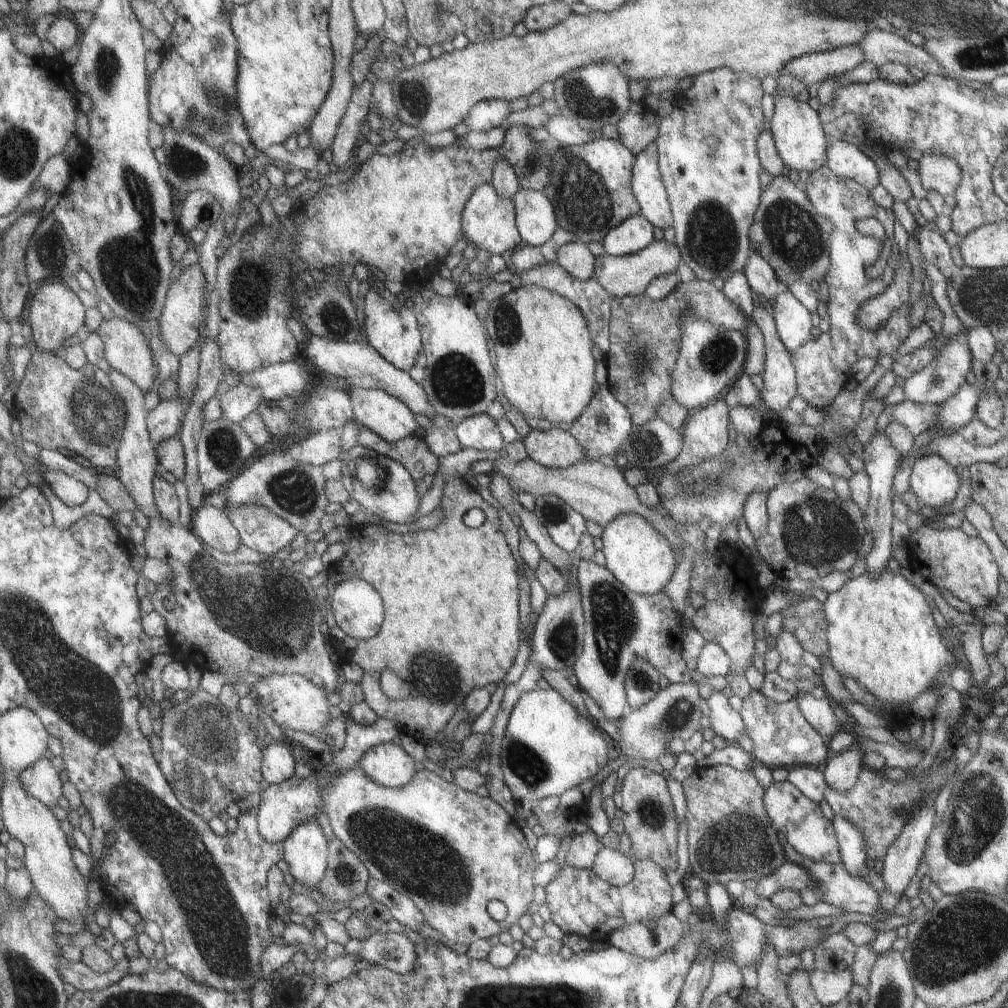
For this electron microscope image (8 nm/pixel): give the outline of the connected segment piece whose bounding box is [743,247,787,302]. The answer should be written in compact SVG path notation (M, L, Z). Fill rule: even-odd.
M750 247L750 260L743 273L748 279L751 290L765 300L772 302L778 294L787 290L778 282L770 264L752 247Z

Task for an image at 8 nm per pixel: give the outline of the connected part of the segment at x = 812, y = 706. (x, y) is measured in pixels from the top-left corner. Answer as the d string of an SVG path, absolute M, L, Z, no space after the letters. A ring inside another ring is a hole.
M798 691L794 697L798 710L802 716L808 720L827 743L830 743L833 735L846 730L846 727L839 723L834 710L828 699L818 699L812 694L806 694L806 691Z

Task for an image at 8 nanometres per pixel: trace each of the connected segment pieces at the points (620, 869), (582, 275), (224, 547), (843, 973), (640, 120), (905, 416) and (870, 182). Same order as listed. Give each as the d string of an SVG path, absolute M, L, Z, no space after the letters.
M602 847L598 856L594 858L591 869L599 879L612 884L612 886L621 887L634 878L635 862L623 852Z
M575 241L560 246L555 261L574 278L582 281L592 277L596 268L596 257L586 244Z
M206 504L202 508L193 510L191 515L194 533L197 533L205 541L208 548L236 553L244 544L228 510Z
M849 967L832 972L815 969L809 974L809 982L816 998L824 1006L840 1002L854 986L853 974Z
M644 101L632 102L628 112L615 124L618 128L618 141L632 154L640 154L650 142L658 138L661 119Z
M902 401L892 408L890 421L900 422L918 436L930 430L936 424L936 412L940 404L916 404L912 401Z
M835 140L826 148L826 162L836 176L844 176L862 184L868 191L879 184L879 172L874 161L864 148L849 142Z

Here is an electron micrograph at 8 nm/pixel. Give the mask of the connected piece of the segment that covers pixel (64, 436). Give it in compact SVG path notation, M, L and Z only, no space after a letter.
M46 351L34 353L19 389L12 399L12 410L21 421L23 439L34 442L40 448L50 450L64 446L82 454L91 460L94 467L102 470L110 471L114 466L118 466L119 451L127 425L128 408L126 408L126 400L116 390L110 374L111 371L106 372L96 364L88 363L78 370L72 368L60 355Z

